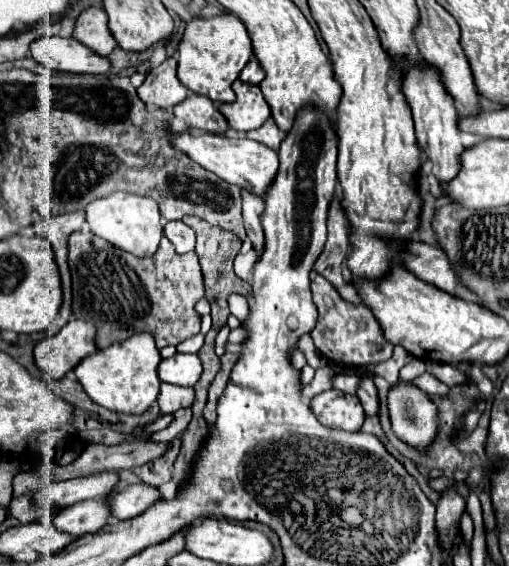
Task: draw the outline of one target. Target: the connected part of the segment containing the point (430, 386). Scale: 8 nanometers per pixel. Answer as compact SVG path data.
M427 372L421 374L421 376L417 376L417 378L413 378L411 382L413 382L415 388L419 388L419 390L423 390L423 392L427 392L427 394L445 396L445 394L449 392L449 388L447 388L443 382L439 382L435 376L431 376L431 374L427 374Z

